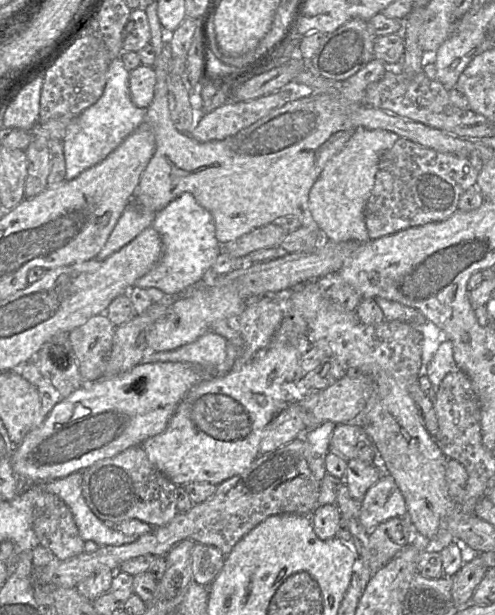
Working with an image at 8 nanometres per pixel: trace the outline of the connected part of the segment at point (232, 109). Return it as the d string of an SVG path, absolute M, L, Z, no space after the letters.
M293 80L282 89L259 98L248 101L229 100L210 113L200 114L197 118L196 126L190 135L200 142L225 139L229 136L235 135L240 130L249 127L273 109L281 107L289 101L308 96L310 94L313 94L312 90Z

